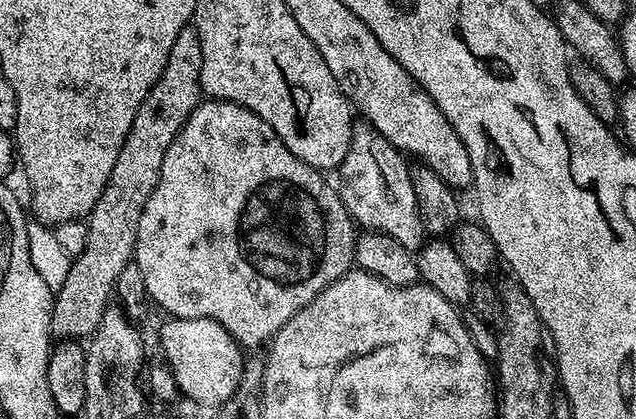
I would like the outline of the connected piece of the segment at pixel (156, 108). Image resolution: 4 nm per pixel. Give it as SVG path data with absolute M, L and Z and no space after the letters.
M188 27L177 35L173 48L169 50L169 59L165 59L165 71L161 71L157 83L153 83L145 103L137 107L137 119L133 119L133 127L121 147L121 155L117 155L117 163L113 163L113 171L109 171L109 183L105 183L101 199L97 199L97 203L86 218L87 238L84 250L72 260L65 283L54 294L51 303L51 332L56 338L87 339L99 326L101 315L107 309L109 300L115 292L118 275L134 258L135 244L139 242L137 231L141 223L141 211L145 211L145 203L149 203L149 195L153 195L153 187L157 187L165 151L169 151L169 143L173 143L173 139L179 134L189 115L199 106L200 83L201 41L199 32L193 27Z

